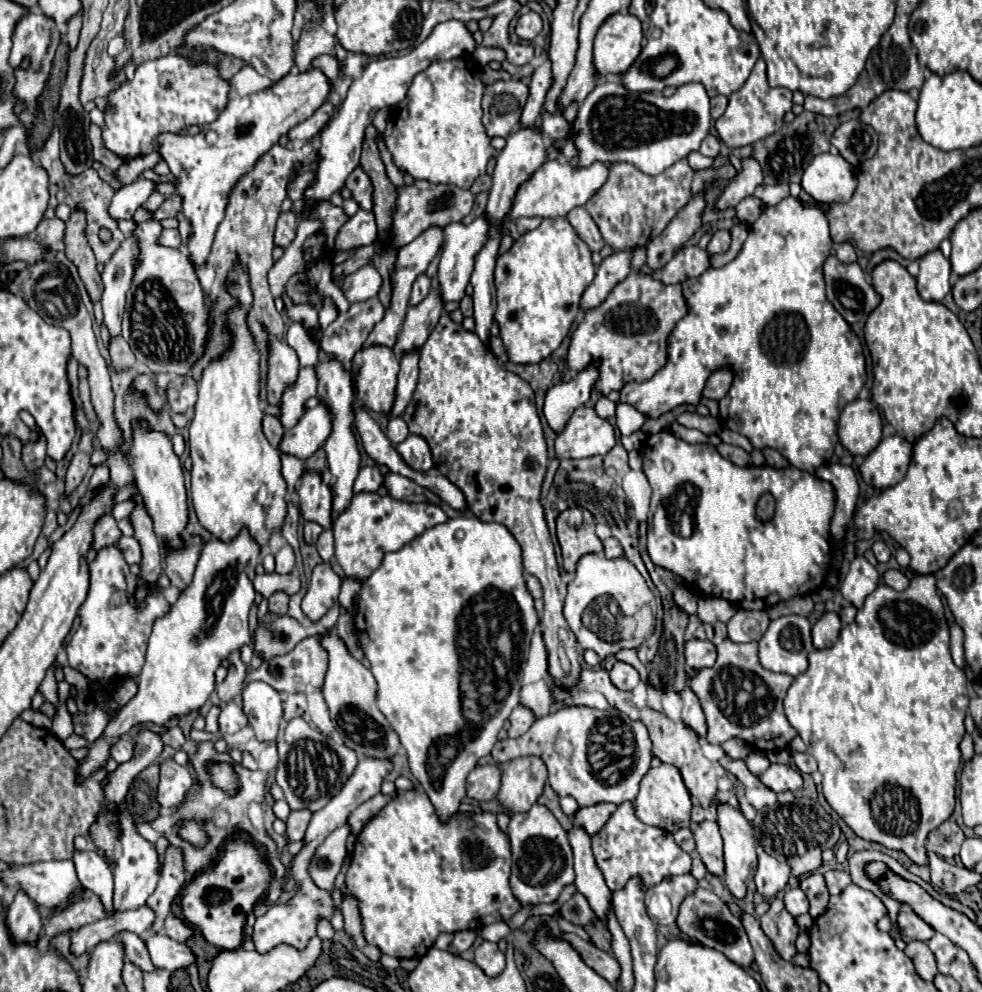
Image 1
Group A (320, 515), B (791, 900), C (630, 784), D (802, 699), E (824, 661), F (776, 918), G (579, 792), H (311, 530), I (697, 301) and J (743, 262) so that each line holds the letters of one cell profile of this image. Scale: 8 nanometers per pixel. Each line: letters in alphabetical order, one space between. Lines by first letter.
A
B
C G
D E
F
H
I J

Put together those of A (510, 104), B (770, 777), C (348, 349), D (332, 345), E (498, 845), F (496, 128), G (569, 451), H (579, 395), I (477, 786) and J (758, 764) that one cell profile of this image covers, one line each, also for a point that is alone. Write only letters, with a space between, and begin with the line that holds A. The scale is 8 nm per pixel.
A F
B
C D
E
G
H
I
J

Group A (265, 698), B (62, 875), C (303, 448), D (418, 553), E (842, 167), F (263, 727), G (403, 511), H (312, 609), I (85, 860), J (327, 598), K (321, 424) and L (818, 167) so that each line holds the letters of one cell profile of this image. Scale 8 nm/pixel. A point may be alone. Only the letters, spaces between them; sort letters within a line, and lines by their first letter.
A F
B
C K
D
E L
G
H J
I

